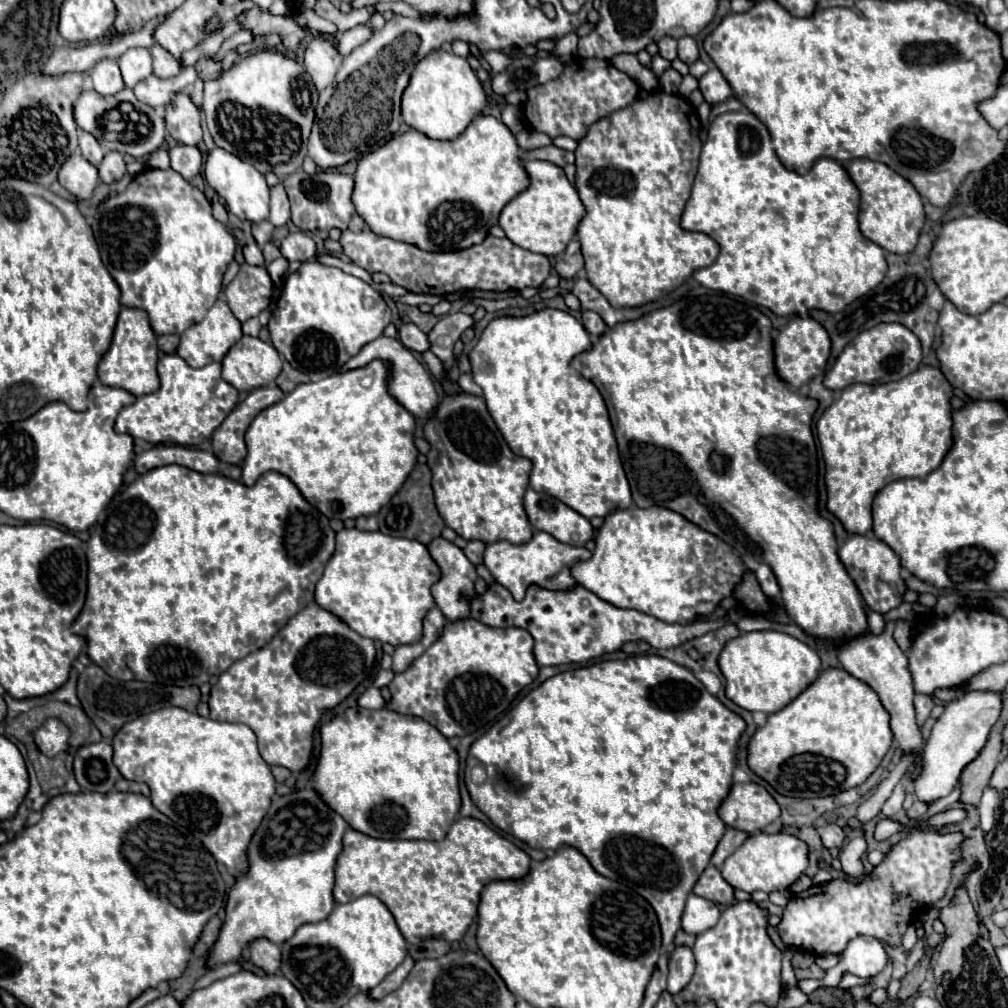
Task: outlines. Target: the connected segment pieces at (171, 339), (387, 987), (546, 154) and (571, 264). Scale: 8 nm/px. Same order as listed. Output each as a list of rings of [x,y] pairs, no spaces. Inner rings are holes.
[[[159,335],[157,341],[163,353],[175,353],[179,347],[179,335]]]
[[[407,955],[405,957],[405,961],[395,969],[395,971],[391,971],[375,989],[371,989],[371,997],[385,997],[387,993],[391,993],[391,991],[395,991],[395,989],[399,989],[399,985],[403,983],[403,979],[407,977],[407,973],[411,971],[411,967],[413,967],[413,957],[411,955]]]
[[[549,145],[549,147],[535,149],[535,151],[523,151],[523,161],[527,161],[527,159],[545,159],[545,161],[551,161],[559,167],[565,167],[567,163],[575,161],[575,155],[571,151],[563,151],[555,145]]]
[[[573,239],[567,249],[561,253],[561,257],[557,257],[555,263],[555,271],[565,277],[565,279],[573,279],[581,269],[583,269],[583,253],[581,253],[581,245],[577,239]]]

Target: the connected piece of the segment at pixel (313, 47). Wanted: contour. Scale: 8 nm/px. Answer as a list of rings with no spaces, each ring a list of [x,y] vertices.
[[[319,35],[305,49],[305,69],[311,75],[317,91],[323,91],[335,79],[335,73],[343,57],[337,53],[337,47],[331,41],[323,41]]]

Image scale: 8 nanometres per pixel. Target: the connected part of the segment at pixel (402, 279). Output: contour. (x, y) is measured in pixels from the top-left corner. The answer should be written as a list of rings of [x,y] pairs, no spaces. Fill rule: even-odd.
[[[345,229],[339,239],[343,253],[367,273],[385,273],[391,277],[391,283],[405,287],[413,293],[431,293],[431,295],[447,295],[461,289],[483,289],[483,291],[507,291],[507,289],[525,289],[537,287],[549,277],[549,259],[539,253],[531,253],[527,249],[517,247],[507,237],[497,239],[487,235],[481,245],[465,251],[451,253],[429,253],[421,251],[415,245],[393,241],[387,237],[375,235],[371,229],[363,229],[353,233]]]

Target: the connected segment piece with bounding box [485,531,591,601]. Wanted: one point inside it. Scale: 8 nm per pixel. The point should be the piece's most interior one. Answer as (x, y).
(544, 561)

